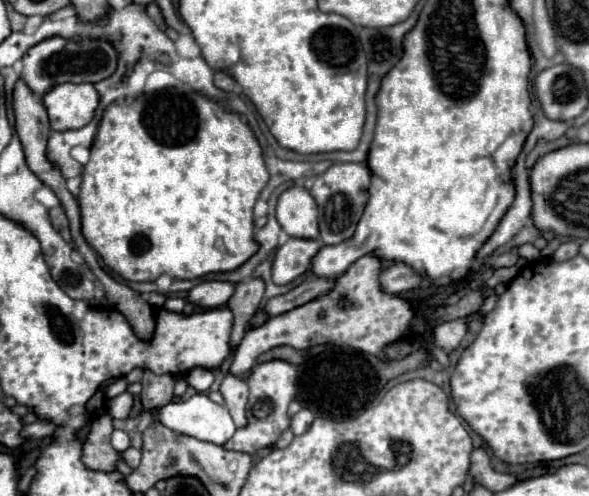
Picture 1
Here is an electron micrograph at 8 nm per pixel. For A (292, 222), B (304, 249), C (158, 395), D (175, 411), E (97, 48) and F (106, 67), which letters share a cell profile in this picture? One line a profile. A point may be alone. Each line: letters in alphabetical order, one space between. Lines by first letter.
A
B
C
D
E F

